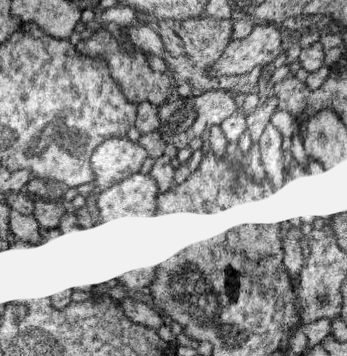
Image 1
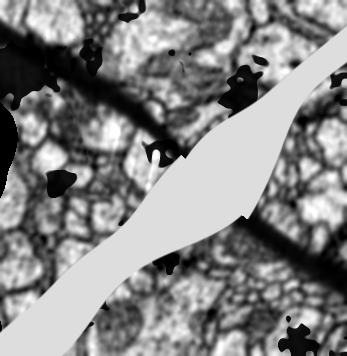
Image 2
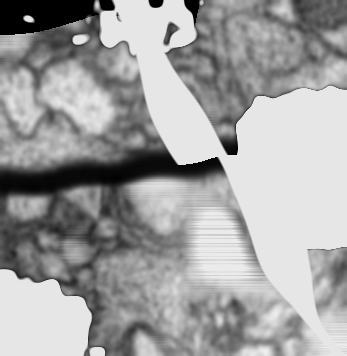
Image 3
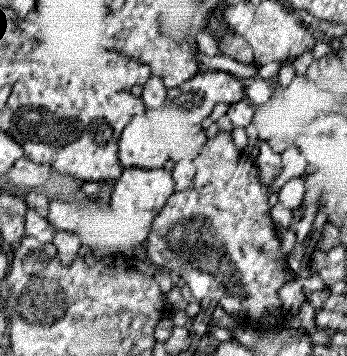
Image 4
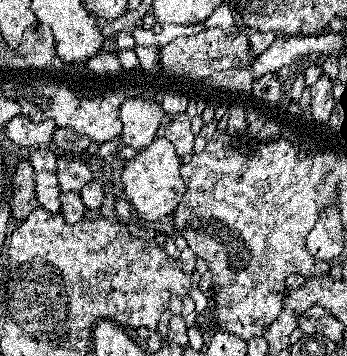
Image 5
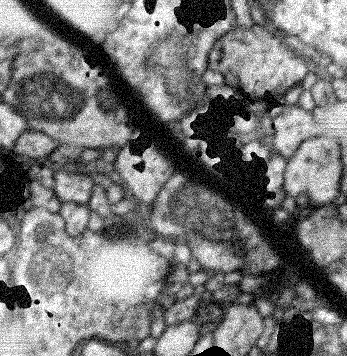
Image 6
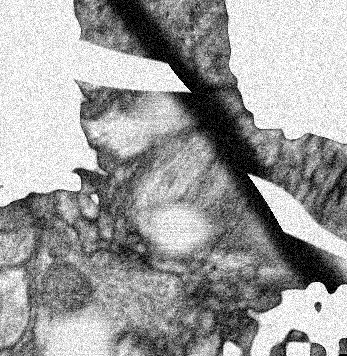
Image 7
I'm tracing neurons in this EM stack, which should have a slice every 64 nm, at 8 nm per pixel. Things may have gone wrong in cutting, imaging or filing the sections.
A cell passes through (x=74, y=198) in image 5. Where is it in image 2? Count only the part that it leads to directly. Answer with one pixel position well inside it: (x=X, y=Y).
(x=142, y=280)

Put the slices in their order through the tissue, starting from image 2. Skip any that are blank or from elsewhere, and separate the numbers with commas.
2, 6, 4, 7, 1, 3, 5

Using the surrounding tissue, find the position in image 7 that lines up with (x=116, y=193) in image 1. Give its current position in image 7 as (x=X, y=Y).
(x=167, y=175)

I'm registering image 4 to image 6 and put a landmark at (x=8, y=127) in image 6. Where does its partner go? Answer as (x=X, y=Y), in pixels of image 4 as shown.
(x=2, y=154)

